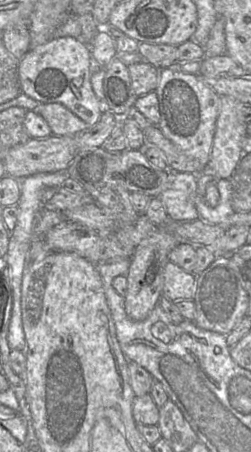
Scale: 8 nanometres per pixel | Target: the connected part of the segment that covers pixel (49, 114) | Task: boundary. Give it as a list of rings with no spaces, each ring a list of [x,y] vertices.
[[[57,103],[40,104],[34,112],[47,121],[52,135],[75,136],[89,127],[72,111]]]

